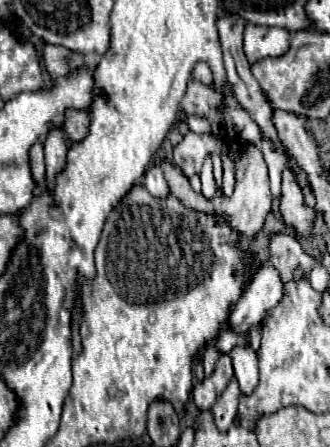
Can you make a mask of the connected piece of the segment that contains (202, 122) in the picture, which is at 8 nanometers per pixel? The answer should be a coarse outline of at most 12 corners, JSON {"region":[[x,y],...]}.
{"region":[[188,117],[194,133],[210,133],[210,123],[202,117]]}

